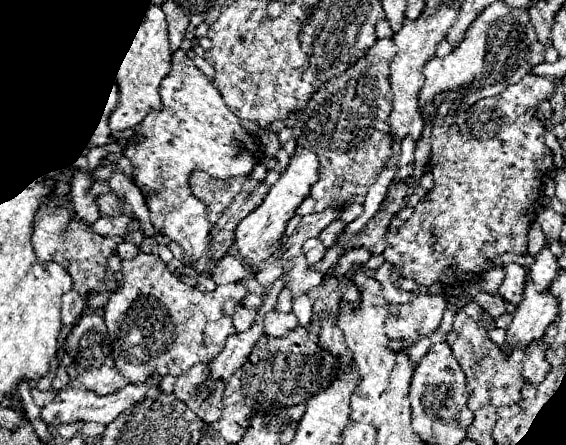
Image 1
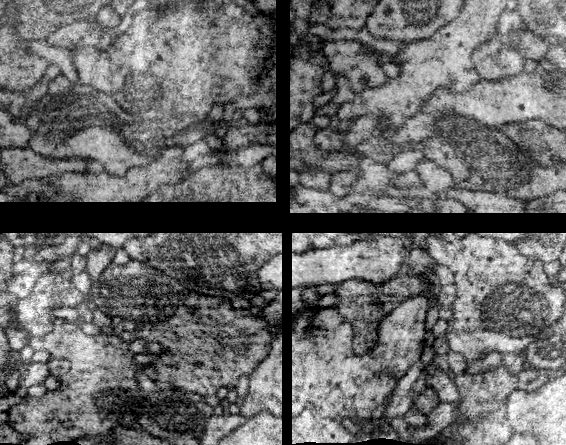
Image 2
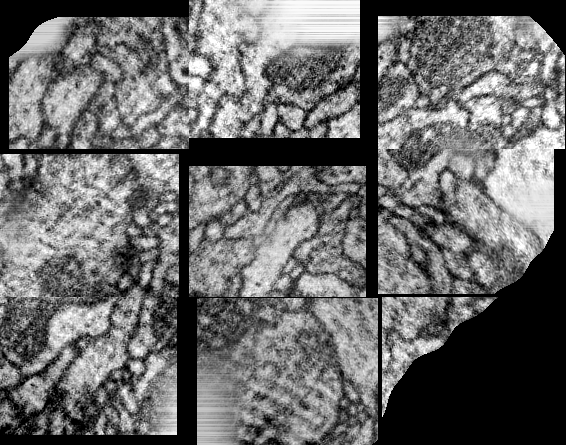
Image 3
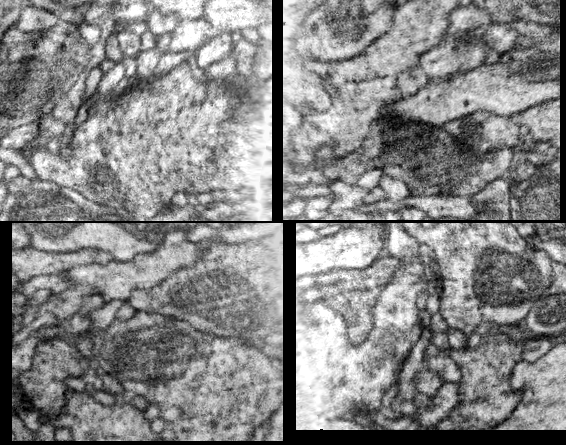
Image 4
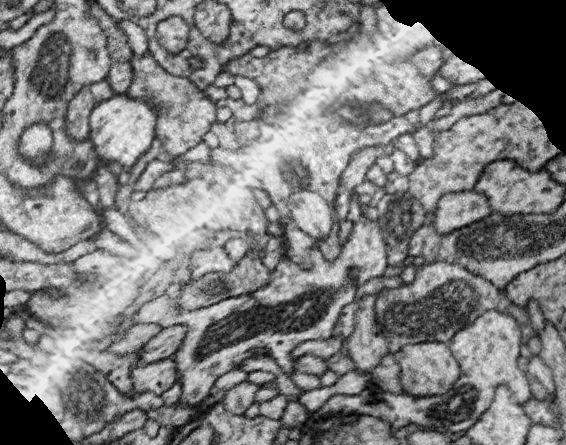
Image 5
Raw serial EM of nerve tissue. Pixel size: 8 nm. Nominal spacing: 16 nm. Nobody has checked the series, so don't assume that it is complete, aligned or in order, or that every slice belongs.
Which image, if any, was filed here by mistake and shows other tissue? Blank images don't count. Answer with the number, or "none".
5

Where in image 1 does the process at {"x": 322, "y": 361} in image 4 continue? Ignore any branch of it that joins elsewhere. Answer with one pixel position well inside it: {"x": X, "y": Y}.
{"x": 199, "y": 132}

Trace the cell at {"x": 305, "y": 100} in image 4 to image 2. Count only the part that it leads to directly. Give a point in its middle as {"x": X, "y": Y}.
{"x": 344, "y": 58}

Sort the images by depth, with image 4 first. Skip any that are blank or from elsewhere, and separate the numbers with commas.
4, 1, 2, 3

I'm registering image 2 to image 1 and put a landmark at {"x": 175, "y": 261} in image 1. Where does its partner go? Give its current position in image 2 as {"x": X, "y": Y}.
{"x": 441, "y": 315}

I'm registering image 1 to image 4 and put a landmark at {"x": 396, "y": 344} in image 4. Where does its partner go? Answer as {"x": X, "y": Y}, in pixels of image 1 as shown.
{"x": 162, "y": 202}

